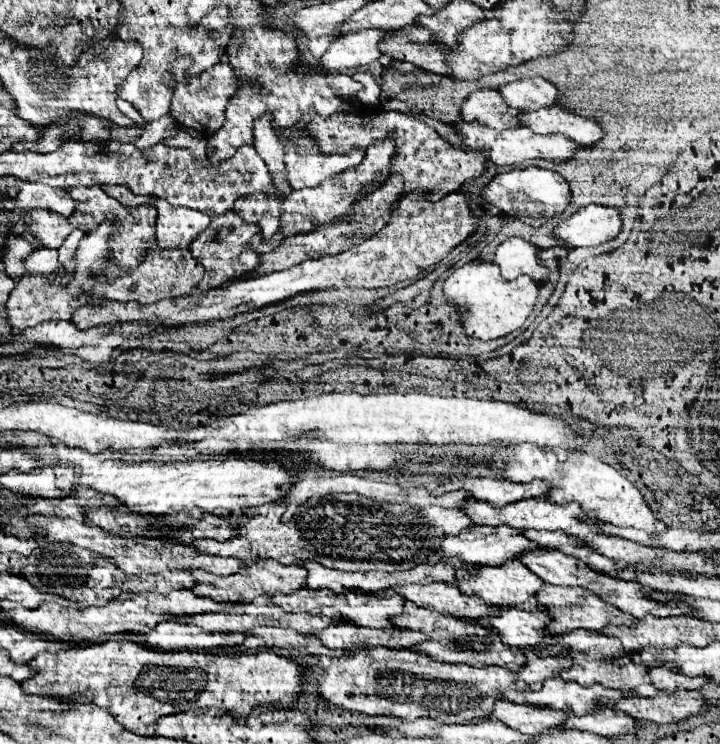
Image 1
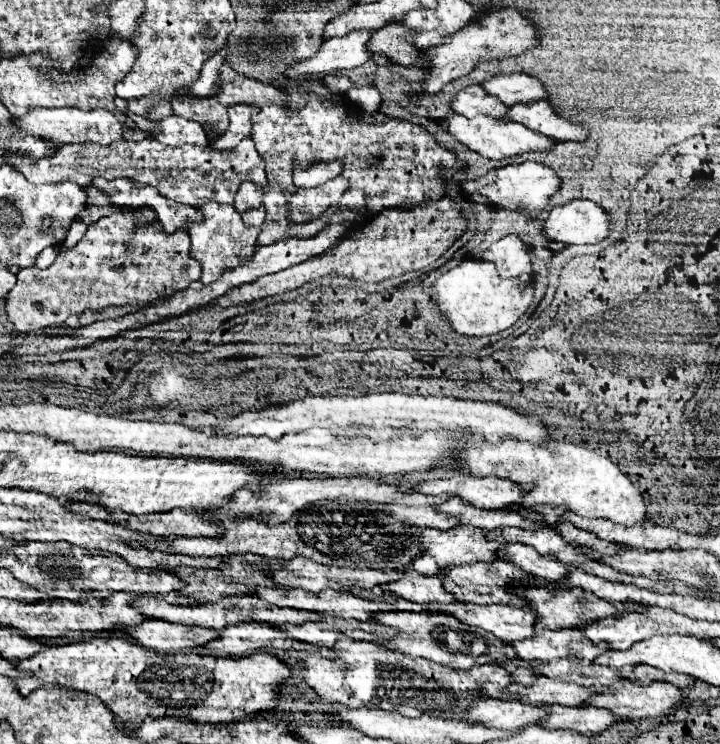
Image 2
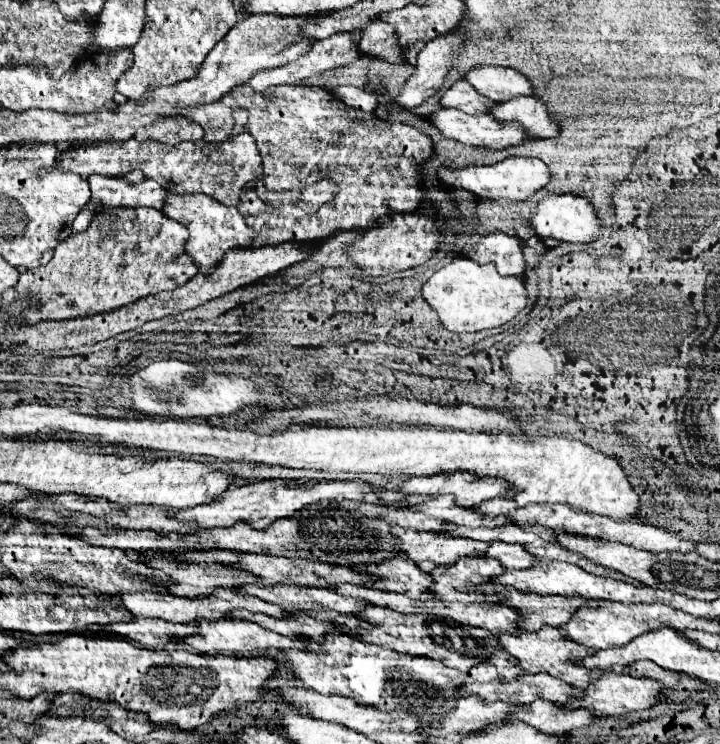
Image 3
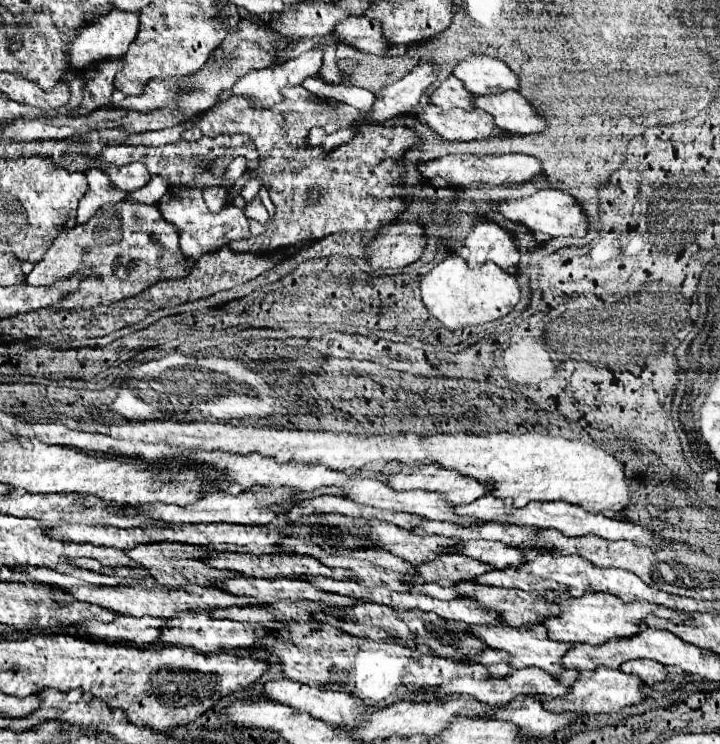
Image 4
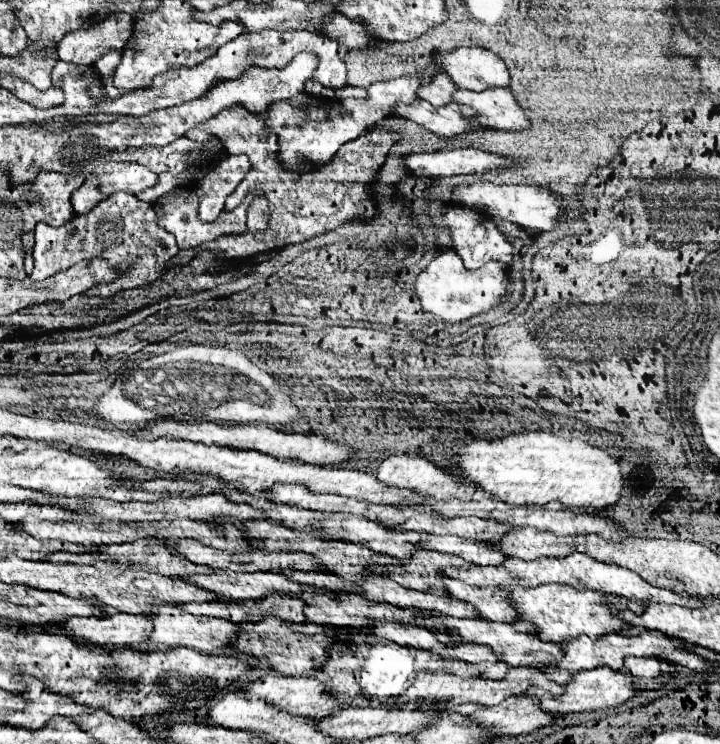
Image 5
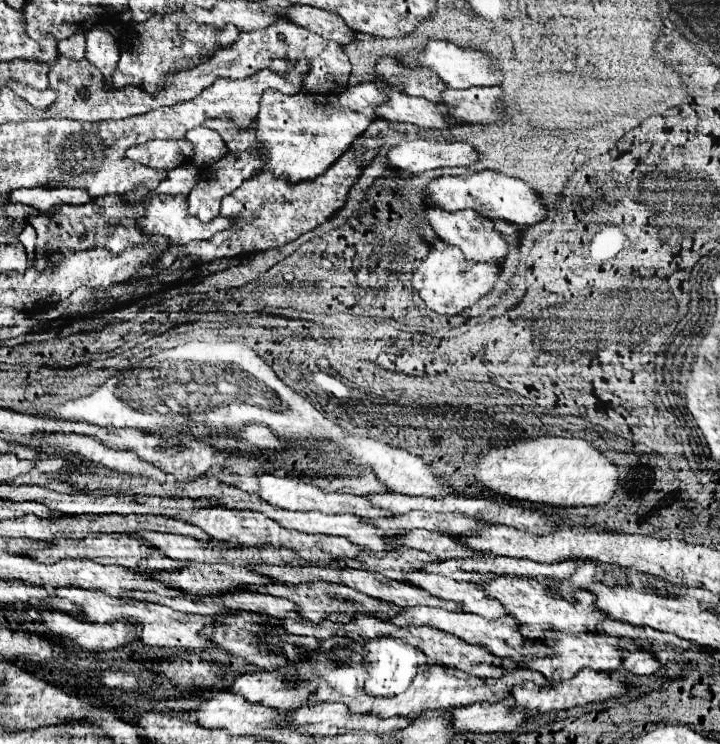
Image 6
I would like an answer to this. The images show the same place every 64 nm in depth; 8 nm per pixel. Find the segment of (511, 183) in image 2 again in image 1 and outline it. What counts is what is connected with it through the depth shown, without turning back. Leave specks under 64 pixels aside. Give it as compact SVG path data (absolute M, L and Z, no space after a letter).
M524 168L524 170L510 170L504 174L496 174L488 184L482 188L482 196L498 206L506 216L526 218L526 216L560 216L570 202L570 188L568 182L558 174L544 168Z

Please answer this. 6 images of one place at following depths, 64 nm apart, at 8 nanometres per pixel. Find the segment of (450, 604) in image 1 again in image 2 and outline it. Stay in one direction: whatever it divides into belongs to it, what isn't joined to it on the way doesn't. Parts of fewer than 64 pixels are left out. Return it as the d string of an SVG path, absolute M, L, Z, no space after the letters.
M412 564L394 570L400 580L396 582L388 582L384 584L384 588L396 596L402 596L410 602L418 602L418 604L426 604L426 602L456 602L452 600L452 596L448 596L448 592L444 592L440 578L438 576L426 576L420 574L412 568Z

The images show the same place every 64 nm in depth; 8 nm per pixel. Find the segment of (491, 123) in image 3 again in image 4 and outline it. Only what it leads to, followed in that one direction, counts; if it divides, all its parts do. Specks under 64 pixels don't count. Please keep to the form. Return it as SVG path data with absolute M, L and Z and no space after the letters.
M434 104L424 106L422 112L414 114L422 124L430 126L436 134L444 140L478 140L478 138L492 138L498 134L506 134L496 124L492 124L492 116L474 108L450 108L442 110Z

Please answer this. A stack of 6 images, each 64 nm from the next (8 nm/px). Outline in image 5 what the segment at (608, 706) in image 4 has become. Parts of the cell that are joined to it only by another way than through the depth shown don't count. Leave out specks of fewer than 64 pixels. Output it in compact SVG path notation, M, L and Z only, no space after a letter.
M596 668L596 670L580 670L576 678L564 686L564 694L560 696L552 696L550 692L540 692L536 688L530 688L526 694L530 698L536 698L544 712L566 714L566 712L584 712L584 710L600 710L600 708L618 706L634 696L634 684L630 674L616 672L610 668Z

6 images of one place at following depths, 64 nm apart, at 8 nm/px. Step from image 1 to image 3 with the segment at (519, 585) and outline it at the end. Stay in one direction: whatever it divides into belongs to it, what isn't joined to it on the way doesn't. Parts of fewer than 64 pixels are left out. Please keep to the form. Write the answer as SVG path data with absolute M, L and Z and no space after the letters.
M468 556L458 558L454 564L440 564L430 572L434 598L446 602L484 602L476 586L500 572L504 572L504 568L492 558Z

